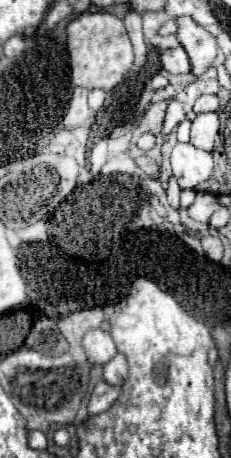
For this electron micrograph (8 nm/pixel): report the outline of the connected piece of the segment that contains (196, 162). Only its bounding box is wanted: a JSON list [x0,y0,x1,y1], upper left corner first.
[170,143,214,189]

